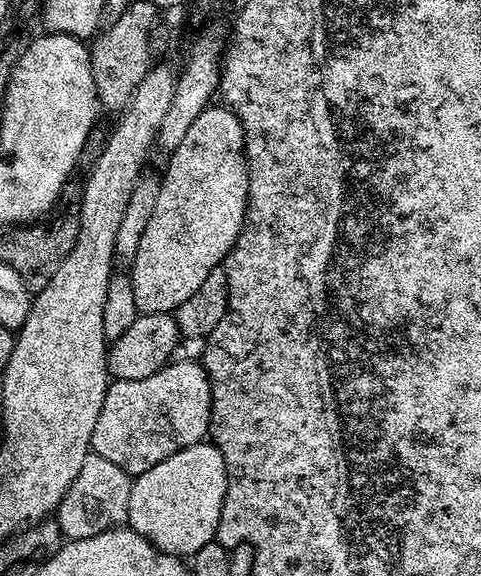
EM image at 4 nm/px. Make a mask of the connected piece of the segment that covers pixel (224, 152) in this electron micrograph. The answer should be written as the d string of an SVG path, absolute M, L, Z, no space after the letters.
M209 105L200 113L202 119L196 117L198 123L192 122L192 125L188 128L188 133L184 136L184 141L180 142L175 151L169 155L168 162L170 163L166 167L166 172L160 175L160 182L158 185L158 196L156 197L156 205L152 209L152 217L148 220L144 233L141 234L139 248L136 249L136 257L132 261L132 265L128 268L128 278L132 289L132 294L135 297L135 307L137 307L139 314L160 313L165 315L167 313L174 313L180 305L184 304L184 301L188 297L192 297L192 293L196 292L196 289L200 288L206 280L208 273L212 269L223 266L224 260L227 255L230 254L230 250L233 249L234 243L238 239L240 229L242 228L244 220L246 220L246 202L248 201L248 185L250 184L250 165L246 161L246 134L242 128L240 120L234 123L237 117L230 119L233 115L233 111L229 115L226 112L229 111L229 107L225 105Z

